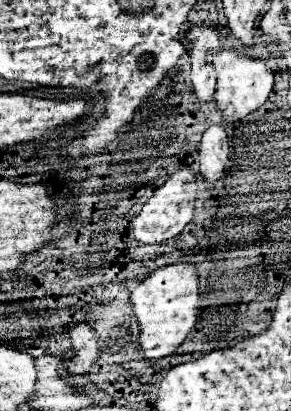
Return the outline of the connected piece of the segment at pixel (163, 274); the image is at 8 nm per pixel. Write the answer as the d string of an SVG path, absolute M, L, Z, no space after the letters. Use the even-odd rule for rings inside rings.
M177 261L155 269L147 279L131 289L133 313L141 327L141 349L143 357L157 361L165 355L173 355L187 333L193 329L199 313L199 277L197 263Z

